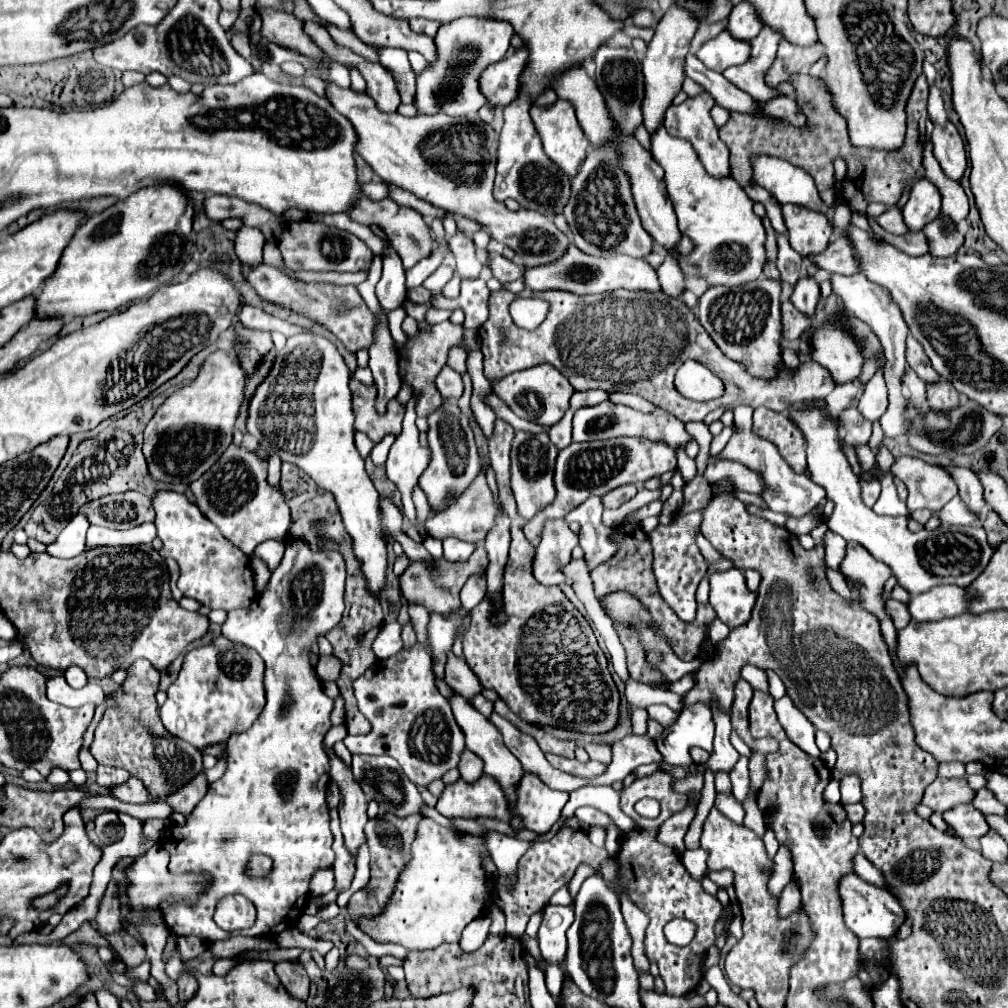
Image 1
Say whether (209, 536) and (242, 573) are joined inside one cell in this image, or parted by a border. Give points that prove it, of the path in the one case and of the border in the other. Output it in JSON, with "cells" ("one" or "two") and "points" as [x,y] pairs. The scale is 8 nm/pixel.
{"cells":"one","points":[[223,554]]}

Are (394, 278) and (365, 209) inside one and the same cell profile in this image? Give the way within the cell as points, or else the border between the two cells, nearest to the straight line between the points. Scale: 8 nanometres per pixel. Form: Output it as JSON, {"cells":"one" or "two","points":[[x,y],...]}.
{"cells":"two","points":[[369,225],[380,225],[394,250],[400,255],[405,270]]}

